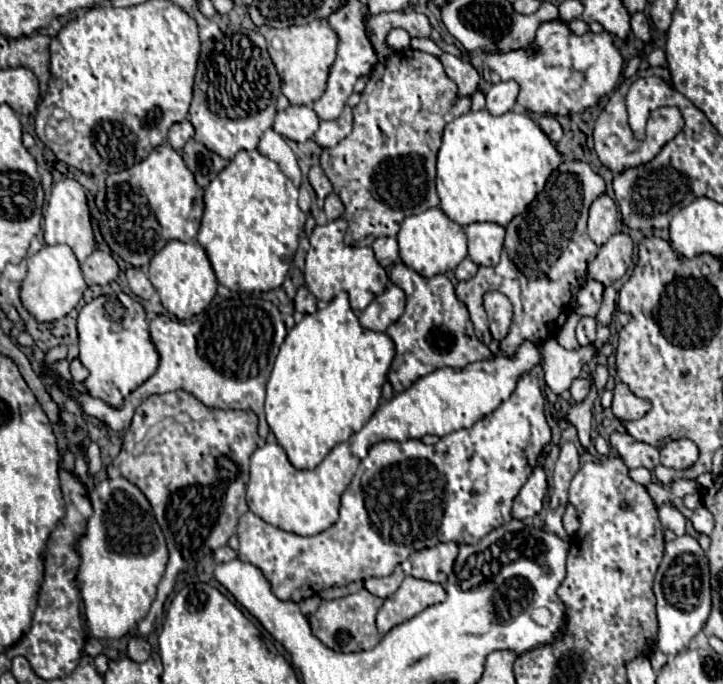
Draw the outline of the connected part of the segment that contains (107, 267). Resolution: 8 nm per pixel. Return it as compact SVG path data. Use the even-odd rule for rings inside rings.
M95 250L83 264L81 264L85 280L91 280L95 284L109 284L117 280L119 276L119 266L113 260L111 254L105 254L101 250Z

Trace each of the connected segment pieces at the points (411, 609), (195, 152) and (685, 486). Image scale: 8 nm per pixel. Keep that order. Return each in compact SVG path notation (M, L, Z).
M407 576L399 590L393 596L389 596L377 612L377 630L381 634L387 634L393 626L417 616L425 608L443 600L445 590L441 584Z
M189 140L185 144L185 148L181 150L181 156L201 188L205 188L227 166L227 162L221 156L207 150L203 144L195 140Z
M677 480L677 482L671 484L671 492L675 496L679 496L679 494L693 494L695 492L695 482L691 482L691 480Z

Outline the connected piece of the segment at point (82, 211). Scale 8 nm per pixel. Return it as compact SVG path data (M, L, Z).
M65 178L53 186L49 206L45 212L43 232L45 232L47 244L71 246L75 256L79 258L79 262L85 260L95 250L95 236L93 236L93 228L91 228L91 214L89 214L89 206L87 206L87 198L85 198L85 188L77 180Z

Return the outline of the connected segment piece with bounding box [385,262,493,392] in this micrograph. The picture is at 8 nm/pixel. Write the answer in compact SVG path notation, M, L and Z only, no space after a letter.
M397 262L391 268L389 278L407 294L407 308L403 316L385 332L395 342L397 350L387 376L395 392L407 390L417 378L427 376L437 368L465 368L471 362L489 360L493 356L491 350L477 340L469 312L465 304L455 298L455 288L445 274L423 278L403 262Z

